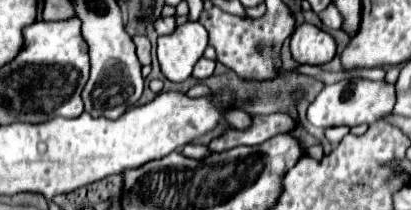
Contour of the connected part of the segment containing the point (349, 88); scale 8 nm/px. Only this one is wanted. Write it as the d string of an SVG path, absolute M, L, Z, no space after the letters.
M343 80L331 86L325 86L321 94L309 104L307 120L317 128L331 128L331 126L359 126L359 124L373 124L383 116L391 114L395 104L393 84L385 82L371 82L371 80Z

